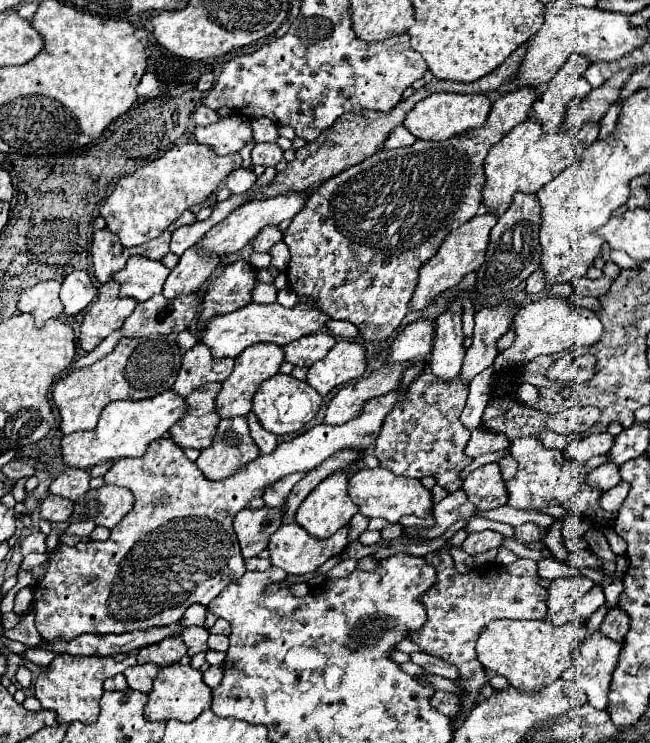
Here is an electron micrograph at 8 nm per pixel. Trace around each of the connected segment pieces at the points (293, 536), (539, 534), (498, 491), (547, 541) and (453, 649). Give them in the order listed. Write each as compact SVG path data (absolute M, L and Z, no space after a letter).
M284 523L272 537L270 537L270 563L274 567L284 569L286 573L292 575L306 575L306 573L314 573L320 565L324 565L332 555L342 553L342 549L348 545L348 527L342 527L336 535L332 535L330 539L312 539L312 535L308 535L304 529L300 529L298 523Z
M526 523L526 525L516 527L516 537L514 539L520 541L520 543L530 543L530 541L540 541L544 535L546 535L546 531L538 529L532 523Z
M490 463L472 471L464 479L462 489L478 509L494 509L506 505L508 501L508 489L504 485L498 463Z
M556 518L550 528L549 534L542 539L542 542L545 544L547 549L559 561L566 560L569 555L568 551L564 547L563 537L561 534L562 522L562 519Z
M448 551L430 553L426 555L426 559L430 565L436 567L438 581L434 589L428 591L428 595L424 595L424 603L428 611L426 625L420 631L412 633L410 639L426 653L440 657L458 667L462 675L462 681L458 681L458 685L468 689L468 695L460 697L460 701L464 705L464 713L468 713L476 705L480 687L488 683L484 667L476 659L476 649L474 649L482 627L494 619L545 619L547 617L546 589L538 585L536 561L530 559L518 559L508 567L496 563L478 565L466 575L460 575L456 571Z

